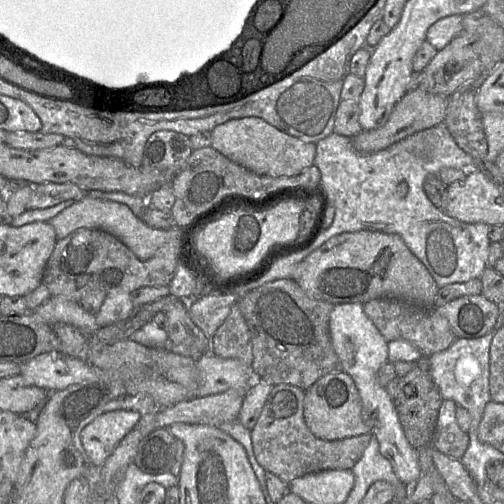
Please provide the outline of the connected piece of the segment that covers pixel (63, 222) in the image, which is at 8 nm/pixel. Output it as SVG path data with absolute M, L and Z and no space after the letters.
M86 195L76 201L58 215L48 221L56 233L57 239L62 239L81 228L93 228L106 231L120 239L140 260L148 260L167 242L170 231L152 228L140 217L136 216L125 204L93 198Z

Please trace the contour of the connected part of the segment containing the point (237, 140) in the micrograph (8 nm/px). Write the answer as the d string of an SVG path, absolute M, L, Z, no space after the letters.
M257 117L234 119L218 125L212 132L212 147L247 170L272 177L297 175L314 165L316 155L316 143L290 136Z

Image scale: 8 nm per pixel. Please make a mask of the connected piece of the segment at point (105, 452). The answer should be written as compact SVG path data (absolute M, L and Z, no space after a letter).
M113 410L96 417L81 431L81 442L91 463L100 467L123 438L138 424L142 414L136 410Z

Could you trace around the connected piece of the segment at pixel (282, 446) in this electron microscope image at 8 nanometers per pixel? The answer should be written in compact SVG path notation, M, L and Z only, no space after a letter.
M276 384L265 402L256 425L251 429L254 455L258 463L266 470L290 483L297 477L325 470L351 470L362 457L369 445L372 433L348 437L341 440L326 441L314 436L304 420L305 391L289 384Z

